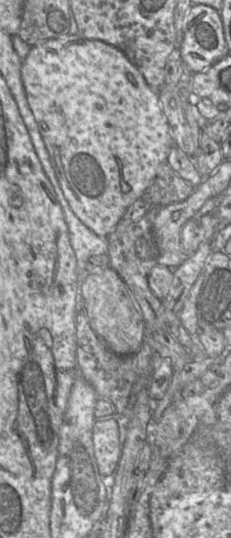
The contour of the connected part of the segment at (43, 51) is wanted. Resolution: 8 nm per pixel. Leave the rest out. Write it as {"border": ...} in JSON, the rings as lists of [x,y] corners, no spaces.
{"border":[[[79,34],[49,39],[32,46],[27,56],[22,59],[21,79],[29,108],[38,125],[40,135],[65,199],[85,226],[100,237],[108,237],[123,218],[127,208],[135,200],[139,199],[152,184],[156,176],[157,167],[167,161],[168,154],[174,146],[158,94],[151,90],[143,75],[121,50],[101,40],[86,39]]]}

